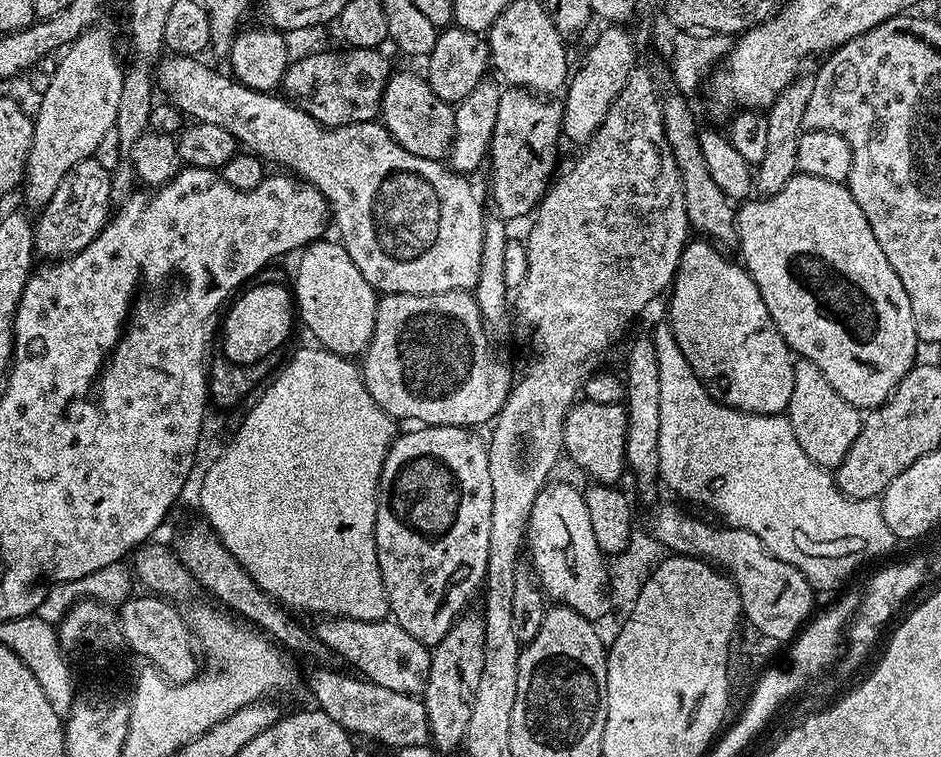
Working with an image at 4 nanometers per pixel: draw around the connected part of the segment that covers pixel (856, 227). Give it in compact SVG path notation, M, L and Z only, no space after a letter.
M797 174L794 178L790 178L790 182L786 182L786 186L782 186L782 190L778 190L778 194L743 201L736 213L736 234L738 253L740 252L741 256L739 259L743 267L748 269L750 278L754 278L762 294L762 302L766 302L766 310L770 310L770 318L774 326L778 326L778 334L782 334L782 338L793 353L801 360L814 362L814 366L822 370L826 382L830 382L830 386L834 386L834 390L838 390L838 394L842 394L842 398L846 398L846 402L850 402L856 408L871 410L879 404L886 403L892 391L898 386L898 382L902 382L902 378L918 360L914 314L910 310L910 294L906 294L906 286L902 286L898 274L894 274L894 266L890 266L882 246L878 246L878 238L874 238L874 230L870 230L870 222L866 214L862 214L862 206L854 202L854 194L850 194L847 183L839 184L830 182L826 178Z

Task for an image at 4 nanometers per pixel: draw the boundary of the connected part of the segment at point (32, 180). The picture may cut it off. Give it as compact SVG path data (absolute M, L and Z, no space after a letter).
M100 27L89 28L63 49L64 57L57 62L40 96L40 109L34 112L34 134L22 181L24 200L33 210L43 208L54 198L58 182L75 164L95 157L106 130L116 126L125 69L122 64L120 68L112 49L111 34Z

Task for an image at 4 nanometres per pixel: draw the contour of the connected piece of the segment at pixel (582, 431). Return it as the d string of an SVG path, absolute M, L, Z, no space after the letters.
M581 399L572 405L564 419L564 452L580 468L585 468L597 484L619 485L620 475L626 472L624 451L628 433L628 409L623 403L596 405Z

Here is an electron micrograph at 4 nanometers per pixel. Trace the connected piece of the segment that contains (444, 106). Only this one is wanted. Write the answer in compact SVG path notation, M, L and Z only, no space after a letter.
M397 71L389 79L388 85L384 87L382 97L382 123L390 135L395 136L399 144L410 154L418 154L418 158L430 158L431 160L443 161L447 157L448 150L452 146L454 134L454 108L446 103L434 90L430 90L427 79L423 75L415 76L412 72Z

